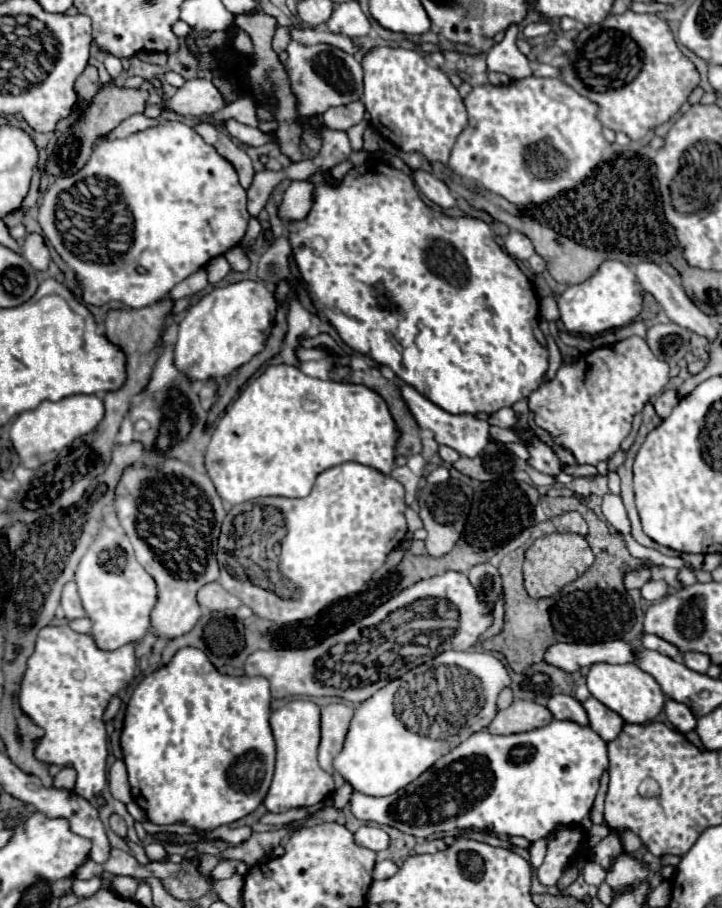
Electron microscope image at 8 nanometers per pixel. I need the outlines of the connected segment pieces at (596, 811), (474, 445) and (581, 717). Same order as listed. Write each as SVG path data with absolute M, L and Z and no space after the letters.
M607 774L601 778L601 786L599 786L595 804L593 804L591 812L589 812L589 818L591 818L593 824L603 824L603 800L605 800L605 792L607 792Z
M401 384L401 392L403 392L403 398L405 398L409 410L413 412L417 424L421 428L429 428L435 434L435 440L439 444L455 448L461 456L469 456L469 458L477 456L489 444L489 422L487 420L481 420L473 414L449 414L407 384Z
M555 694L555 696L549 698L547 708L551 710L551 714L557 720L573 720L573 722L577 722L581 726L589 724L589 718L587 718L587 712L585 712L583 704L579 700L575 700L573 696Z

